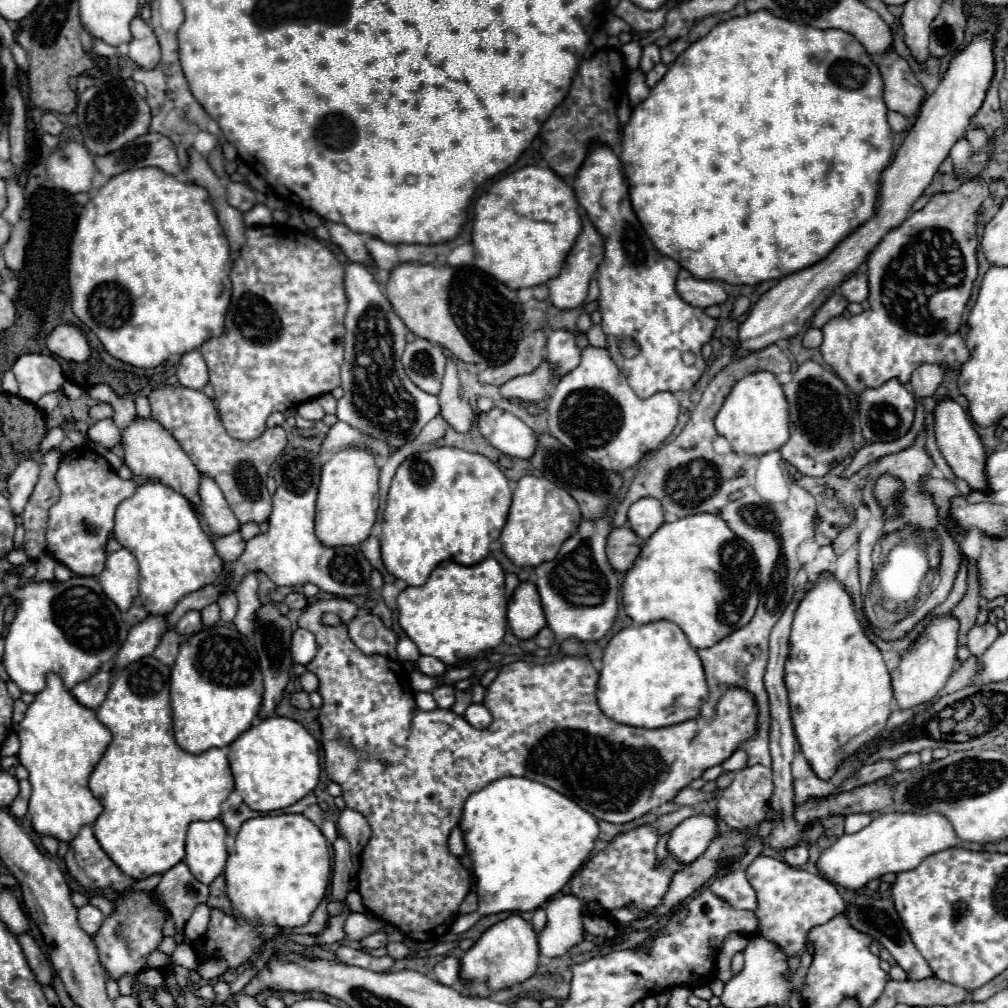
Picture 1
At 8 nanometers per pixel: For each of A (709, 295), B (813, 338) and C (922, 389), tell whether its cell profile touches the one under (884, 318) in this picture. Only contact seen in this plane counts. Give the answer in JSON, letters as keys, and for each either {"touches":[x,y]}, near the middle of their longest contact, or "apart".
{"A":"apart","B":{"touches":[822,338]},"C":{"touches":[924,363]}}

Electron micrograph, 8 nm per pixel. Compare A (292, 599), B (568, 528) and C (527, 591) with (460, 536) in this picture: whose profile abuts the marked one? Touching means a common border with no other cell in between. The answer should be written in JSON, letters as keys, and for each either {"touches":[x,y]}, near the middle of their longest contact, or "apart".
{"A":"apart","B":{"touches":[507,513]},"C":"apart"}

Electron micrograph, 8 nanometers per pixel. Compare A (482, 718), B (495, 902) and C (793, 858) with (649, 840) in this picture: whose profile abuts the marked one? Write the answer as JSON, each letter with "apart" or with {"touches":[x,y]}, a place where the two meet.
{"A":"apart","B":{"touches":[576,872]},"C":"apart"}

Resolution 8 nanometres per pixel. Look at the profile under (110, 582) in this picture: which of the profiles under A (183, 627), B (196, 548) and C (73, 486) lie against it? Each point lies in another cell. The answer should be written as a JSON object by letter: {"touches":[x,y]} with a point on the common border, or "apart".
{"A":"apart","B":{"touches":[137,565]},"C":{"touches":[103,566]}}

